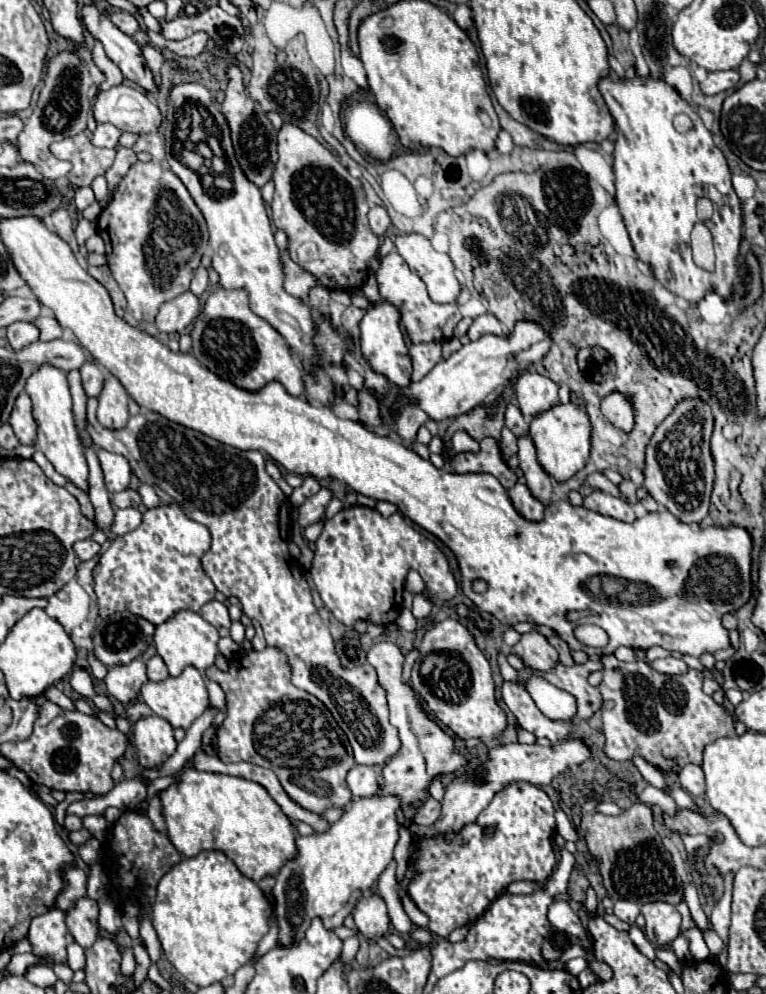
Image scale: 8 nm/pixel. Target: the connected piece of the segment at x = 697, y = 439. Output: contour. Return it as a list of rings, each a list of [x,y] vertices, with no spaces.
[[[698,399],[682,401],[674,413],[656,429],[646,449],[644,487],[662,505],[684,523],[700,523],[708,515],[714,469],[710,457],[710,435],[714,417],[710,407]]]

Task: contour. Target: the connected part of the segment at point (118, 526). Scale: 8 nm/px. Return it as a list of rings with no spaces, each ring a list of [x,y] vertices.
[[[132,507],[130,509],[116,509],[110,529],[116,535],[124,535],[124,533],[138,529],[140,523],[142,523],[142,513],[138,509],[132,509]]]

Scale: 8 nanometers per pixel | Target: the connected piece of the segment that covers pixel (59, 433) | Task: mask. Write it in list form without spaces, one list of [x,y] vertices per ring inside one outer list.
[[[42,365],[26,381],[26,393],[32,399],[34,419],[38,423],[36,447],[48,457],[48,461],[54,465],[54,469],[60,475],[64,475],[72,485],[76,485],[78,489],[88,493],[88,465],[86,465],[86,457],[84,457],[84,443],[82,443],[76,423],[74,423],[72,397],[70,397],[66,373],[52,365]]]

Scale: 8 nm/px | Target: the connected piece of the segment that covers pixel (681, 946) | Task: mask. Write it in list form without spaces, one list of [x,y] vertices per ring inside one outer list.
[[[679,935],[671,944],[671,948],[680,961],[687,961],[691,959],[691,954],[689,952],[689,942],[683,936]]]

